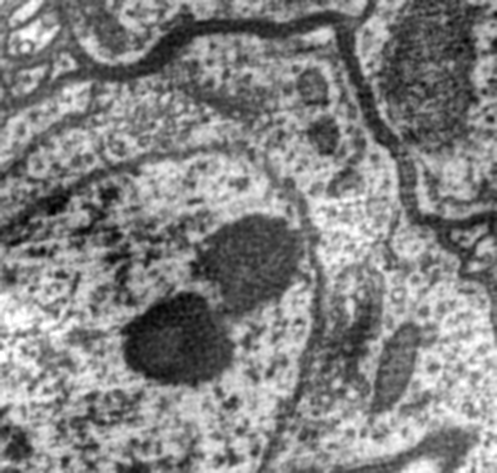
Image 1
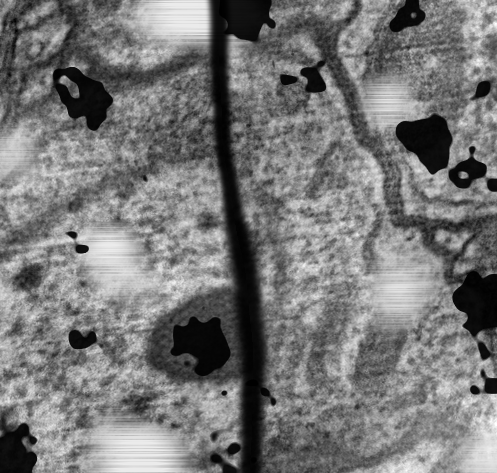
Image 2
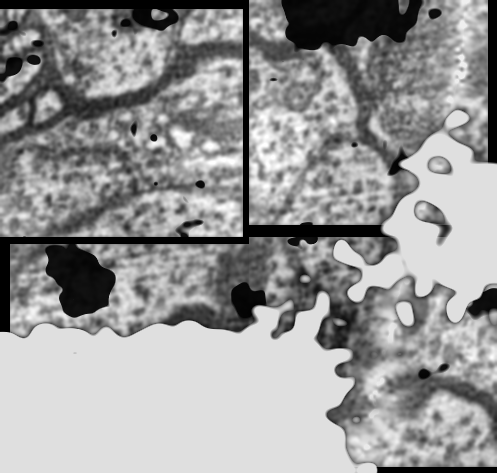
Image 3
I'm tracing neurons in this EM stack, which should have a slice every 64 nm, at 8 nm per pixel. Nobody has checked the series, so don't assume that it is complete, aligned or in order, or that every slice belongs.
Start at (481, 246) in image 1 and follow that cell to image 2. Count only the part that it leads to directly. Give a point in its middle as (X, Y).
(468, 262)

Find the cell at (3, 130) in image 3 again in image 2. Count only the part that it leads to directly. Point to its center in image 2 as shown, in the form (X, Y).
(39, 84)

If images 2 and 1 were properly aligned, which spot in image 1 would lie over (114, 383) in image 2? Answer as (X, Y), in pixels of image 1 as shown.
(100, 384)

